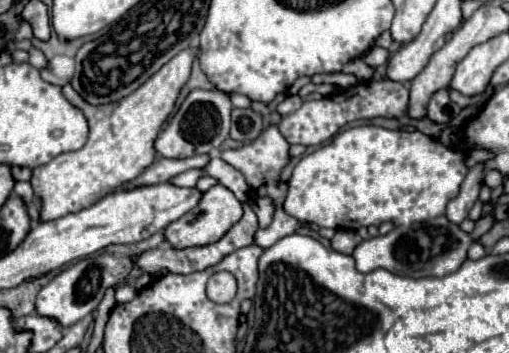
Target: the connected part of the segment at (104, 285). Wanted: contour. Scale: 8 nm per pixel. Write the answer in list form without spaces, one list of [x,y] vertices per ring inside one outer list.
[[[93,254],[83,260],[73,262],[65,270],[61,270],[47,286],[43,286],[37,294],[37,312],[41,316],[49,316],[59,320],[63,326],[71,326],[85,318],[87,314],[95,312],[99,302],[105,296],[107,288],[115,288],[119,282],[123,282],[129,272],[133,270],[133,260],[131,258],[119,258],[113,254]]]

